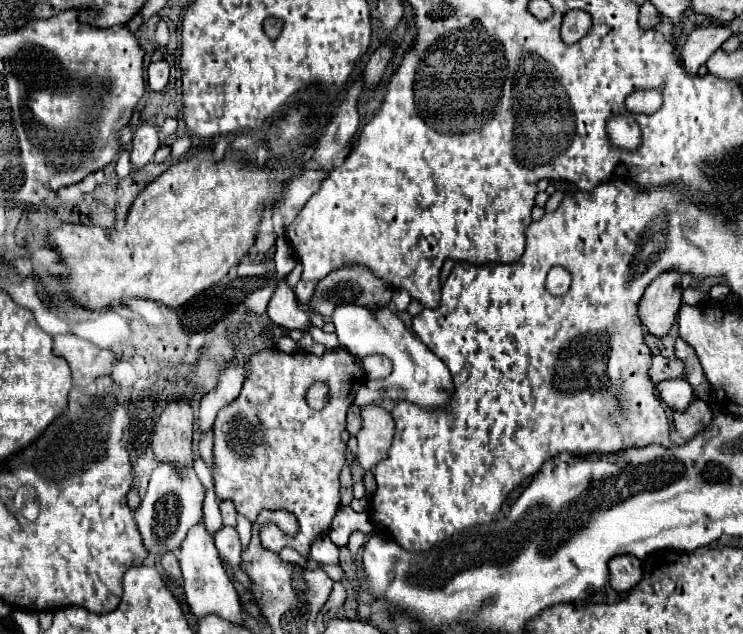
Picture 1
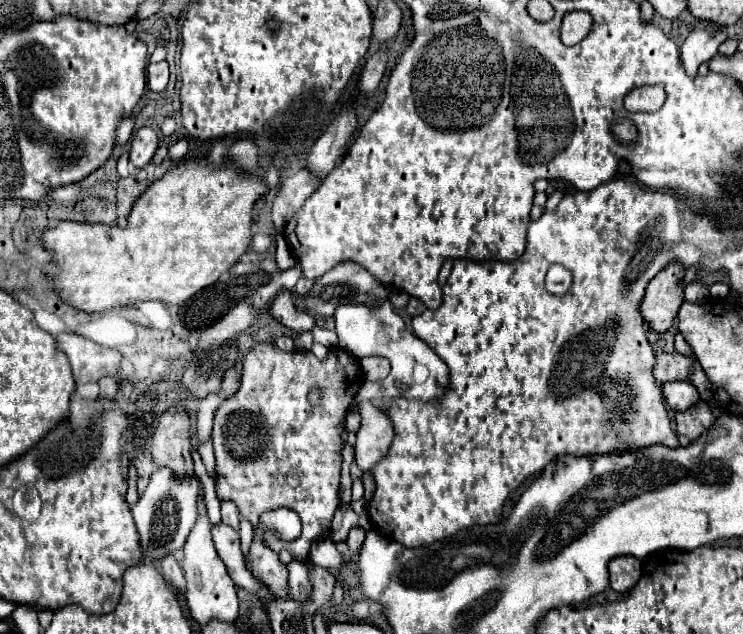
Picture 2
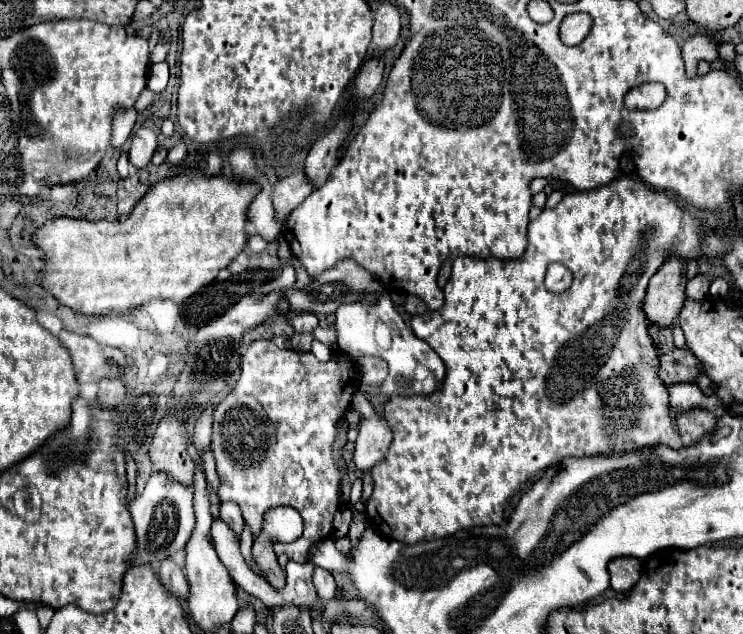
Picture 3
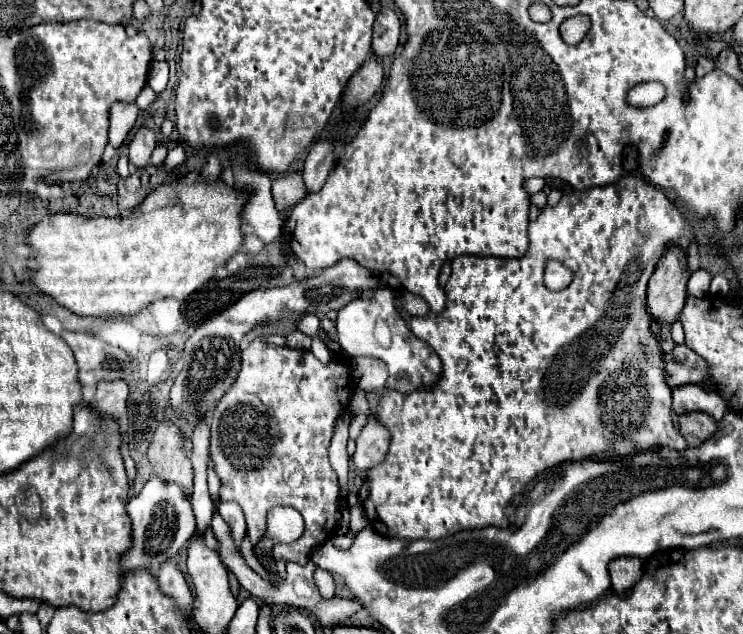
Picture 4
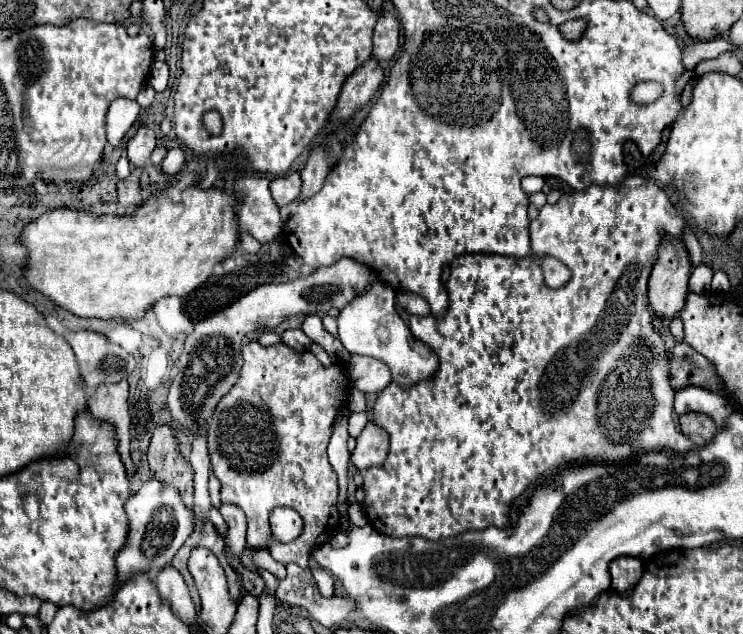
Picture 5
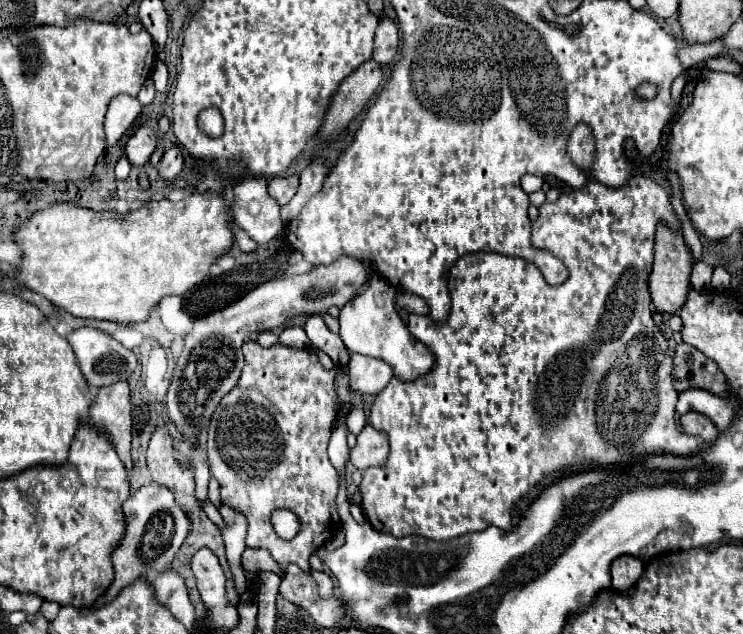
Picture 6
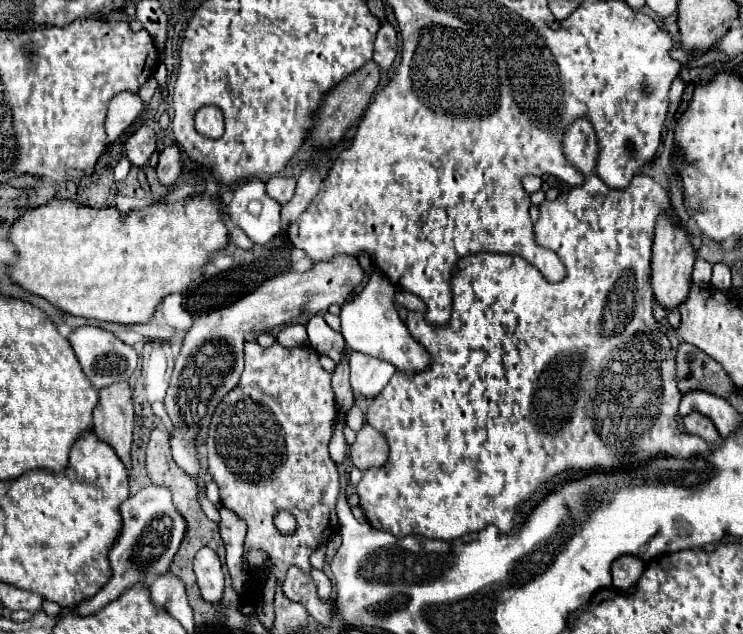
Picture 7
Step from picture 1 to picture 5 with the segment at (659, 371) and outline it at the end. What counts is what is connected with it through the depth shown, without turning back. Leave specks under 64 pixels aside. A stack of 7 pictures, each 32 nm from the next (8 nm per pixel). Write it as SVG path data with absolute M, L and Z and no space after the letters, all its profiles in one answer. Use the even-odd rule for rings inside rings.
M680 342L672 348L670 354L670 384L674 390L686 388L686 386L700 386L712 392L722 392L722 382L716 376L712 364L688 344Z

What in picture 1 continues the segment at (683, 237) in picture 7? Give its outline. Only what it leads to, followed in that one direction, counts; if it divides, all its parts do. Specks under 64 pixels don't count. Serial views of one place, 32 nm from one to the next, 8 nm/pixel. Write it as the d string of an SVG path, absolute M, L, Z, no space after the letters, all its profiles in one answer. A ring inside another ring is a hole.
M664 272L660 274L644 292L638 316L642 326L648 334L662 338L670 332L674 318L682 304L682 290L680 290L680 278L678 272Z

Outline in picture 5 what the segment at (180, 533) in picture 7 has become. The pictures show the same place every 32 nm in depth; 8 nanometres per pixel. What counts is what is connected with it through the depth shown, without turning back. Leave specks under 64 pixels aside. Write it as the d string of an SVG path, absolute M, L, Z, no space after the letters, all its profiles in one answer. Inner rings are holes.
M148 480L134 496L128 498L124 510L130 520L130 532L126 548L120 550L116 556L120 580L118 584L126 582L136 572L148 572L154 578L160 568L172 562L174 554L192 534L194 512L180 500L180 492L176 492L176 488L172 488L170 484L162 484L158 480Z

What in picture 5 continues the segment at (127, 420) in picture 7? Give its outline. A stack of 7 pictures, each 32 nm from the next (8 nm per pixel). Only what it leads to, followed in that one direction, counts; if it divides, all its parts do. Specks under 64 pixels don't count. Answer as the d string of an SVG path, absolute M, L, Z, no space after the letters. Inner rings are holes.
M120 380L116 384L100 384L96 394L88 400L88 410L96 420L108 420L116 426L118 434L118 452L126 466L126 472L132 476L136 472L130 458L130 416L128 416L128 382Z

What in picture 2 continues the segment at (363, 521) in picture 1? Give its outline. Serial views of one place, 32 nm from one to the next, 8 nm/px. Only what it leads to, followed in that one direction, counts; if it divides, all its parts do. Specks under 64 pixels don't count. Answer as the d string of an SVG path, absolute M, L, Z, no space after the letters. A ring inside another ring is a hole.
M342 504L338 510L336 510L336 516L332 520L332 532L330 532L330 538L334 542L344 542L348 538L348 532L352 528L364 528L368 530L372 524L370 524L370 518L368 514L356 514L348 504Z

